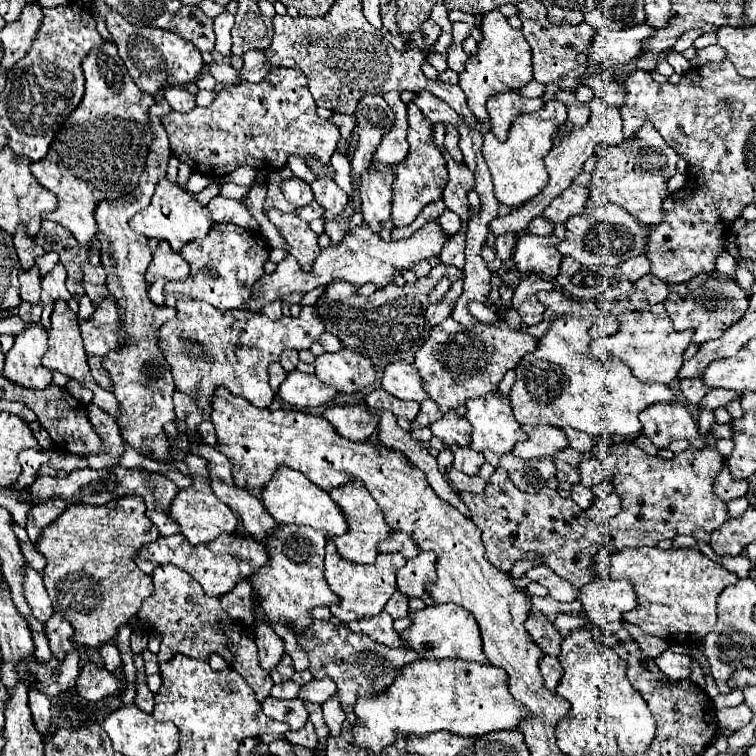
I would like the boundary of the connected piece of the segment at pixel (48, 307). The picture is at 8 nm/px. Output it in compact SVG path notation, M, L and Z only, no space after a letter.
M57 262L55 268L45 274L41 278L41 304L43 304L43 314L41 314L41 324L45 330L49 330L49 318L51 318L51 312L53 312L53 304L55 300L69 300L71 294L65 286L65 280L67 280L67 274L65 274L65 266L63 262Z

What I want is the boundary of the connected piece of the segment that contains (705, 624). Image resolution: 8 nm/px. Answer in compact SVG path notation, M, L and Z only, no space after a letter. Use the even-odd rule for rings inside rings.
M641 548L641 550L621 550L609 554L601 550L595 560L595 574L599 578L627 578L633 582L639 606L627 612L623 620L637 624L647 634L659 636L671 644L695 644L701 642L709 630L713 630L717 620L717 598L725 586L731 586L739 578L727 568L715 564L699 550L691 548Z

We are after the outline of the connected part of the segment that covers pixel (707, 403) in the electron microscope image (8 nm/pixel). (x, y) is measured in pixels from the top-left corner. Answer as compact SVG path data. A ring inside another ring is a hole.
M711 390L699 406L705 406L705 408L719 408L719 406L727 406L731 400L741 400L743 394L733 394L733 390Z

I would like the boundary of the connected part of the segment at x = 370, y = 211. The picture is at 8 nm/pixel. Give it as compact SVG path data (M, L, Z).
M367 170L359 184L359 198L361 198L361 212L365 224L379 234L383 230L383 222L391 220L391 198L393 198L393 174L381 174L375 170Z

